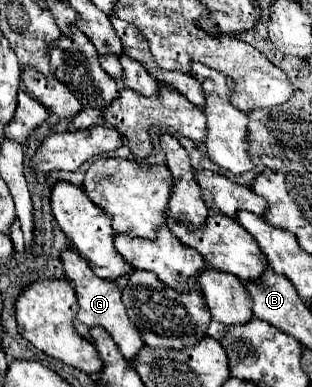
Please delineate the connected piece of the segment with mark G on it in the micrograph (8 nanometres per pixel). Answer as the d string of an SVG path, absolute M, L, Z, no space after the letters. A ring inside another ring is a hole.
M70 247L60 253L60 261L64 265L64 275L72 283L76 299L78 299L78 311L76 311L76 319L74 319L76 333L82 335L84 339L92 341L90 327L100 325L100 327L104 327L112 335L112 339L118 345L118 349L122 351L122 355L126 359L134 359L134 355L144 347L144 343L138 337L138 331L136 331L134 323L128 319L126 309L122 305L122 299L120 299L122 289L126 287L126 281L124 279L110 281L110 279L102 279L102 277L94 275L94 271L88 267L88 263L74 249L70 249Z

